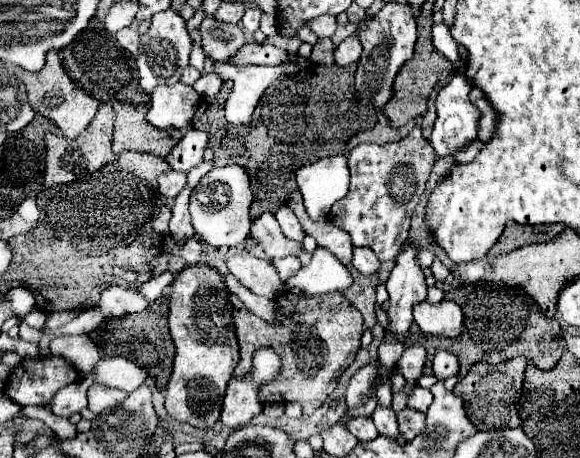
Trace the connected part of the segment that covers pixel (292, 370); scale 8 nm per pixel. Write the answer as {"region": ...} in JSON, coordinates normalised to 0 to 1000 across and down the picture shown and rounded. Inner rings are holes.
{"region":[[[564,640],[533,653],[512,653],[509,662],[478,675],[484,683],[502,683],[505,692],[498,692],[495,701],[488,697],[488,710],[471,714],[426,679],[412,648],[398,644],[398,662],[405,670],[402,688],[416,758],[416,793],[426,788],[426,801],[433,801],[436,793],[429,788],[436,788],[436,771],[447,758],[471,758],[488,793],[488,810],[481,810],[481,819],[467,836],[453,836],[453,845],[447,845],[447,876],[516,876],[522,884],[522,906],[536,906],[543,893],[550,893],[567,867],[574,836],[612,788],[612,775],[622,758],[626,692],[619,688],[619,679],[605,670],[605,662],[588,640]]]}

